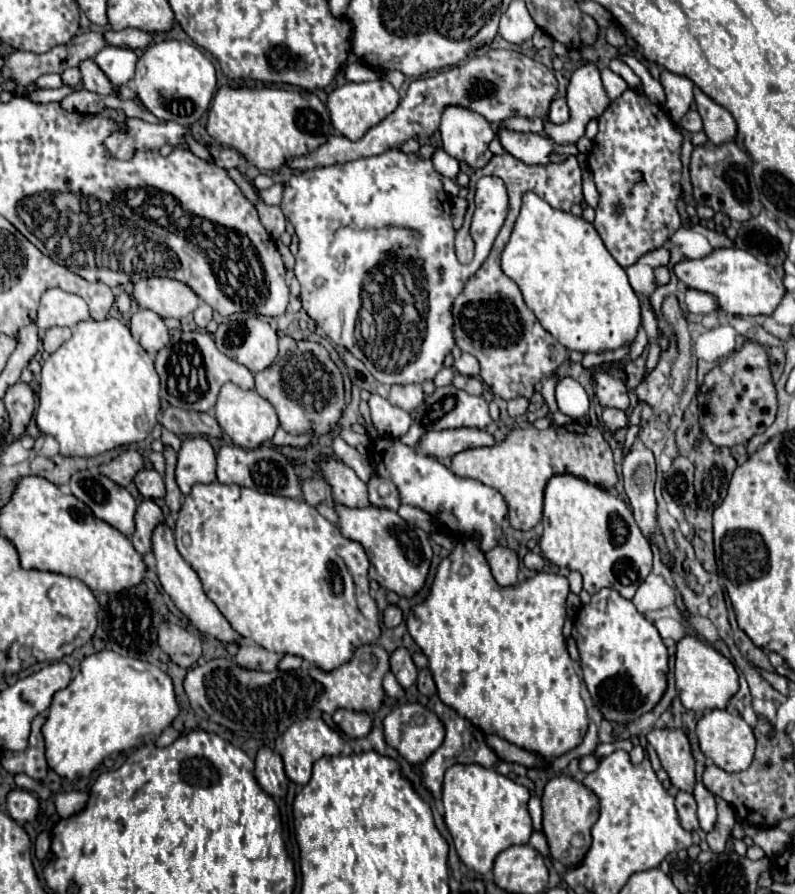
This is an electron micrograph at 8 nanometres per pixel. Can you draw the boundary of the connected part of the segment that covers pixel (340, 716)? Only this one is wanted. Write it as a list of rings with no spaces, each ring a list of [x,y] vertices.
[[[338,709],[332,719],[348,737],[366,737],[372,731],[372,717],[364,711]]]

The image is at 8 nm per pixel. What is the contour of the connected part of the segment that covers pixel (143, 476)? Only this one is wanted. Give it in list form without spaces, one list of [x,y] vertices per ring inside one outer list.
[[[144,467],[142,471],[136,473],[134,483],[136,483],[140,495],[146,497],[146,499],[160,499],[160,497],[164,497],[164,479],[162,479],[162,475],[156,469]]]

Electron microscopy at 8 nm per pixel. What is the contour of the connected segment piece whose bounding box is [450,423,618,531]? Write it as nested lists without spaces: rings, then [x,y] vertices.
[[[580,423],[564,427],[552,425],[544,431],[536,427],[514,429],[504,441],[496,443],[494,447],[460,451],[452,457],[450,471],[454,471],[454,475],[478,479],[488,487],[500,491],[508,505],[506,519],[518,531],[528,531],[542,519],[544,487],[552,475],[574,473],[602,487],[614,487],[618,481],[610,445],[604,441],[602,433],[596,427]]]

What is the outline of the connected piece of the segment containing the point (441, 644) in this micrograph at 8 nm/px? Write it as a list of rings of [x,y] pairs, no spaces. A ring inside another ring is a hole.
[[[478,543],[470,545],[470,553],[460,547],[442,559],[428,597],[410,607],[406,619],[412,639],[430,661],[430,671],[442,703],[458,711],[458,715],[472,721],[484,733],[496,733],[548,759],[578,747],[588,729],[588,713],[580,697],[582,681],[562,635],[568,593],[566,577],[544,571],[510,587],[498,585]]]

